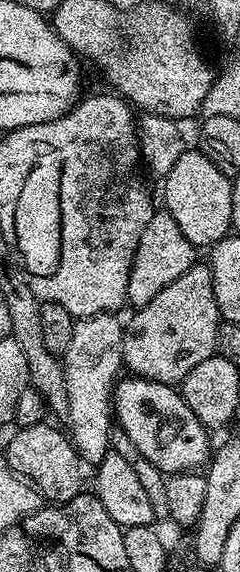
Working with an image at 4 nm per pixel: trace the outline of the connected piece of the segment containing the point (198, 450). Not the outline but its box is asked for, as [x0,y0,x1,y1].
[112,376,211,476]

